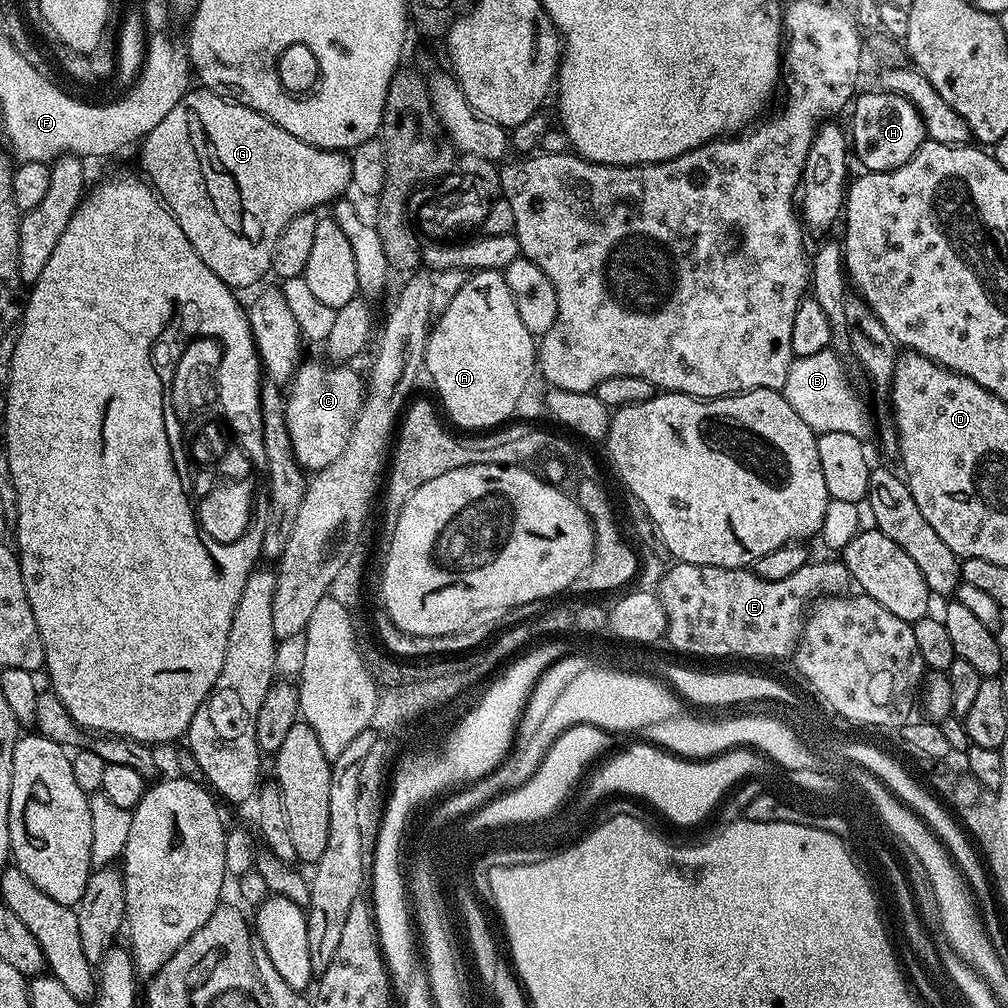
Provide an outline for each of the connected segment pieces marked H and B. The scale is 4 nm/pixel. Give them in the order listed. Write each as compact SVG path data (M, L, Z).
M876 90L861 91L851 105L850 148L860 159L864 172L892 172L901 168L922 147L926 139L923 118L911 102L902 96Z
M829 350L810 354L809 356L797 356L790 366L790 374L786 374L786 382L783 386L784 397L794 406L794 414L806 422L812 431L819 434L854 434L854 438L862 441L873 435L874 424L870 419L870 412L864 409L864 400L856 393L844 364L836 356L835 351Z

